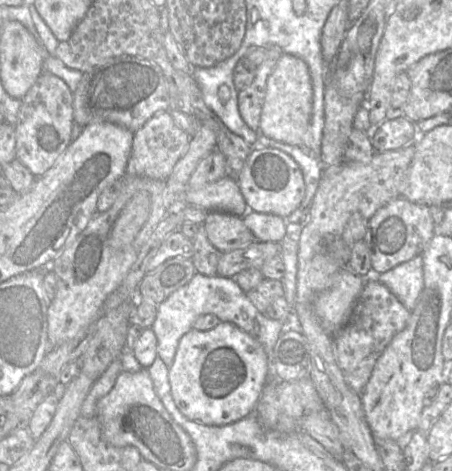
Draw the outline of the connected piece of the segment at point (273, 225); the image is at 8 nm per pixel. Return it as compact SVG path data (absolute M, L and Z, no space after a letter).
M248 211L242 218L257 241L280 243L285 236L286 227L280 216Z

